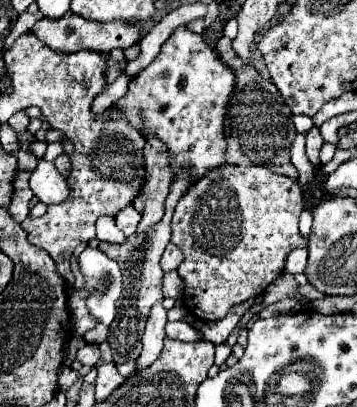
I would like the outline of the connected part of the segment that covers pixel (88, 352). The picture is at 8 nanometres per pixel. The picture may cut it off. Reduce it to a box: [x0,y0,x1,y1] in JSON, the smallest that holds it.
[77,345,99,367]

